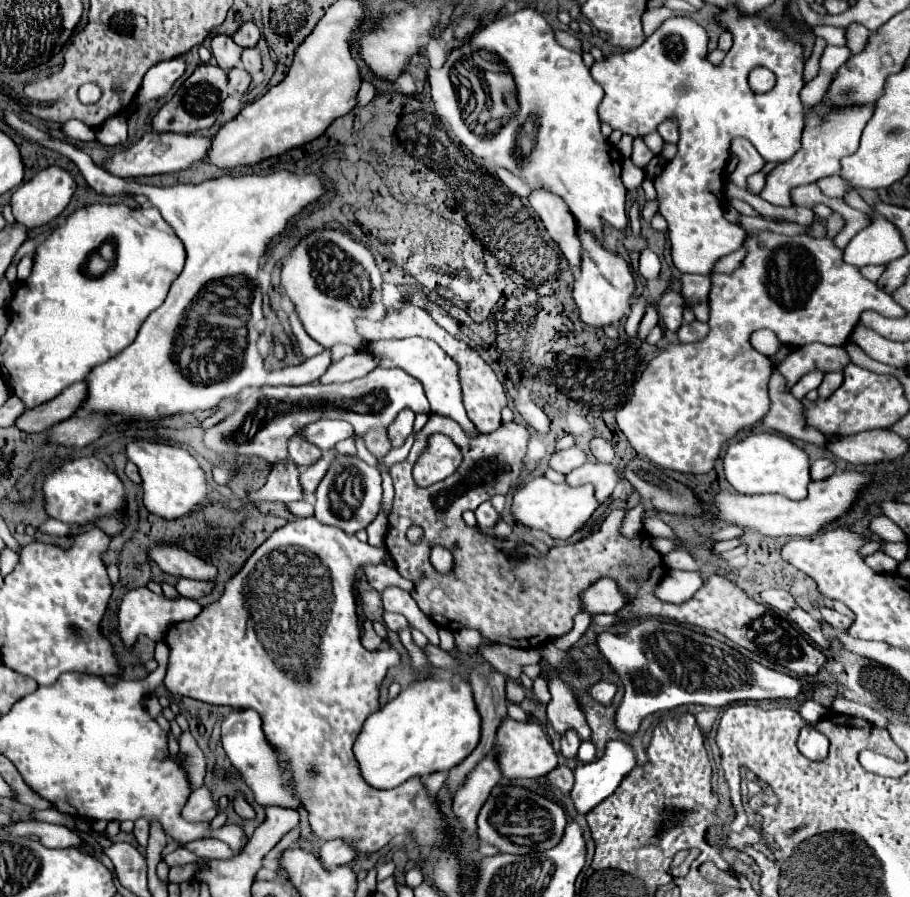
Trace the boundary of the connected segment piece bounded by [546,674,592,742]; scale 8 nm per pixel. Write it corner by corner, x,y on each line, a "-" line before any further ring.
550,674
550,682
548,682
548,688
550,688
550,694
552,694
552,700
548,702
548,722
554,726
554,730
564,736
568,730
574,730
582,742
590,740
590,726
586,722
586,716
580,708
580,704
576,702
574,694
572,694
572,688

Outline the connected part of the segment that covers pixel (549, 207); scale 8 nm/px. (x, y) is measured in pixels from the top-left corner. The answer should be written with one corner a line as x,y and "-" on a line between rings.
540,188
530,194
528,204
536,212
536,216
542,220
550,238
562,250
562,254
566,256
572,270
578,274
578,268
582,262
582,242
578,236
576,220
570,214
570,210
566,208
564,200
560,196
554,196
552,192

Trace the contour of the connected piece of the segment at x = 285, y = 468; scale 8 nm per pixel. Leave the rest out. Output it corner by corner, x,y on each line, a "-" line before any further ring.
290,458
276,464
270,472
268,482
260,490
250,492
248,496
250,502
269,501
282,502
282,504
290,504
290,502
306,498
306,494
302,490
302,484
300,484
298,468

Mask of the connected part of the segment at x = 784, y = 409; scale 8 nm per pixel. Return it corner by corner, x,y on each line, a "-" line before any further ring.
778,370
770,376
770,412
764,416
762,426
770,432
782,434
786,438
804,440
810,444
816,444
820,448
826,448
830,438
820,434
814,428
806,428
802,424
802,402
794,400
790,392
784,392
784,378

